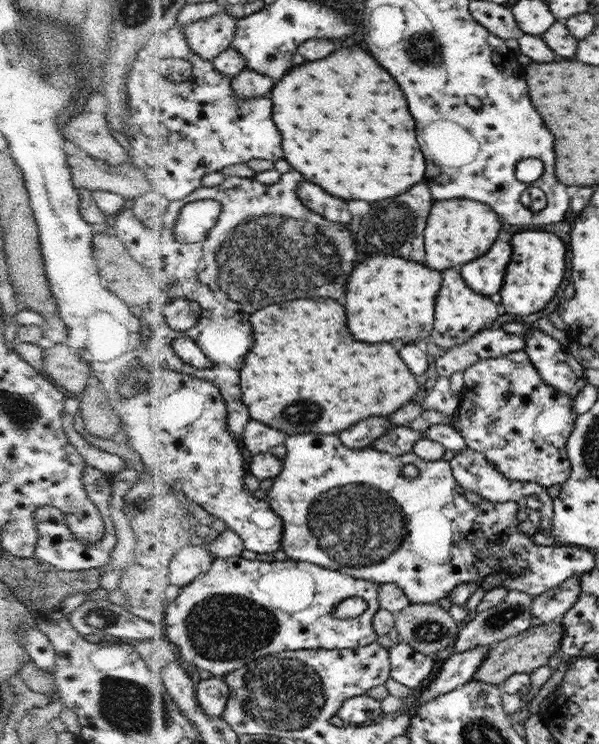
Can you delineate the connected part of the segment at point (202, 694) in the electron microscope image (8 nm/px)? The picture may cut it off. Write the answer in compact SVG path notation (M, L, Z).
M213 677L212 679L198 681L199 705L211 716L224 717L228 708L232 688L224 678Z

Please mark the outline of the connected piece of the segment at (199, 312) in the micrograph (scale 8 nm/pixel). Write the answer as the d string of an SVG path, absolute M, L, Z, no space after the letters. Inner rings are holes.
M188 299L165 303L159 310L166 317L167 323L182 334L192 331L203 317L203 306Z

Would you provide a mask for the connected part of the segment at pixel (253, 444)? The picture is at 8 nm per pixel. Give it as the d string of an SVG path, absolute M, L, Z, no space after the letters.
M252 419L243 437L244 446L253 454L270 452L272 448L285 444L289 434L264 424L261 420Z

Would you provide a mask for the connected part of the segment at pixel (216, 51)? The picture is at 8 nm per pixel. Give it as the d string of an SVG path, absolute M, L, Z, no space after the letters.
M224 11L216 16L193 22L185 33L194 52L202 58L214 61L223 52L233 48L241 18Z

